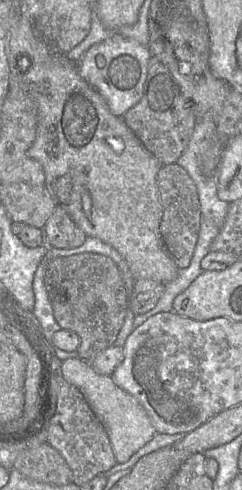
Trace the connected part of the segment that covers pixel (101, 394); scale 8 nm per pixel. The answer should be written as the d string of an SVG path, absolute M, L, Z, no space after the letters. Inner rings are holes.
M80 358L63 360L61 370L64 379L82 393L96 417L103 424L117 463L127 462L134 453L151 441L156 430L146 411L135 397L115 384L111 376L100 374L90 362Z

